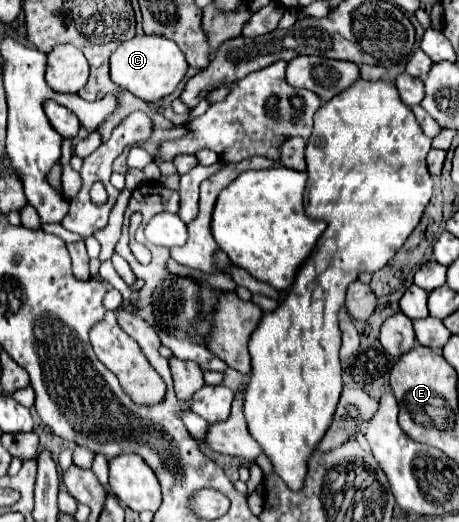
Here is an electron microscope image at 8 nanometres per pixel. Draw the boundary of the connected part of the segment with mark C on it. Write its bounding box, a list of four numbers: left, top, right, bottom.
[110,36,188,102]

